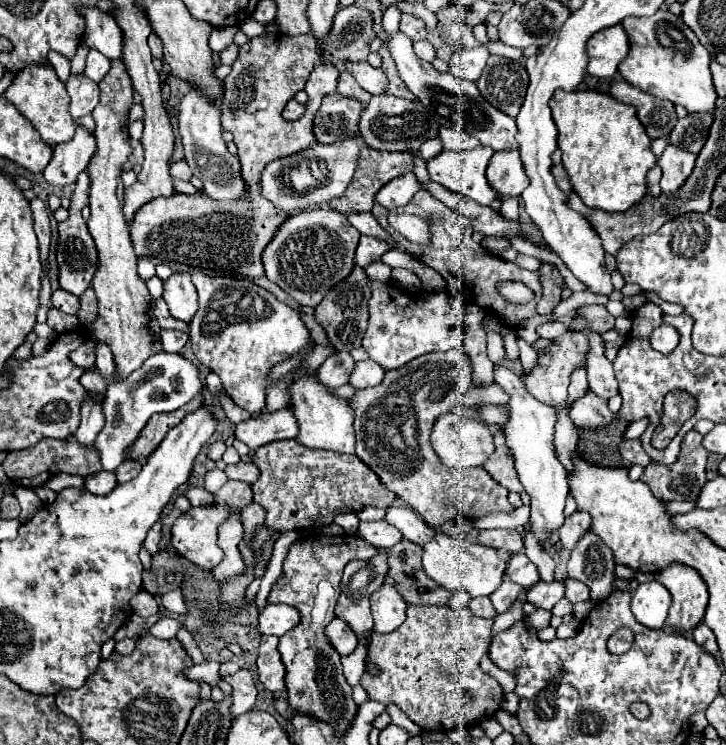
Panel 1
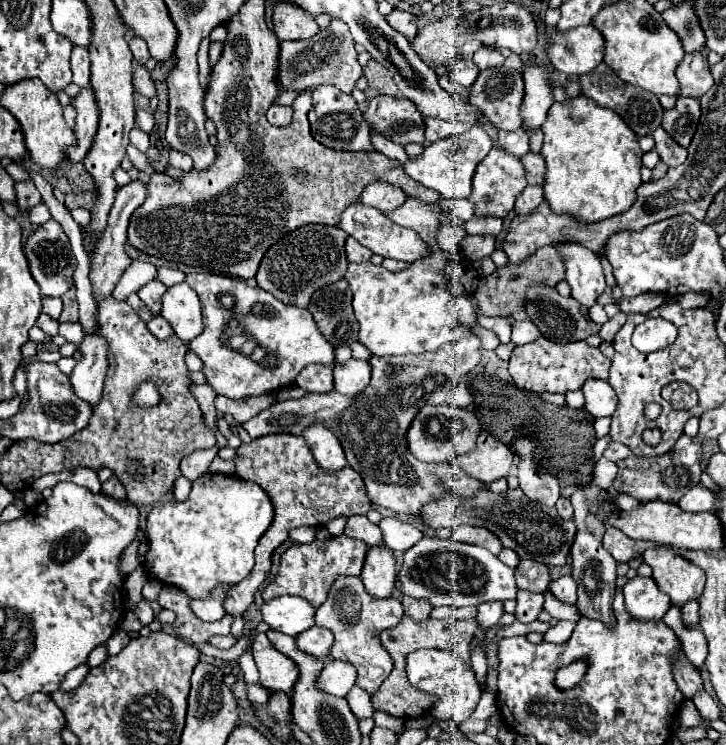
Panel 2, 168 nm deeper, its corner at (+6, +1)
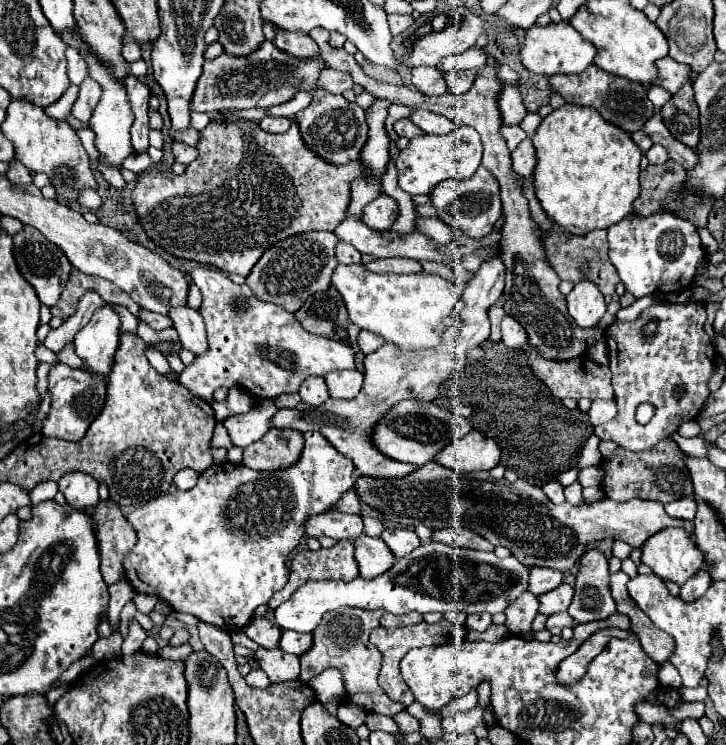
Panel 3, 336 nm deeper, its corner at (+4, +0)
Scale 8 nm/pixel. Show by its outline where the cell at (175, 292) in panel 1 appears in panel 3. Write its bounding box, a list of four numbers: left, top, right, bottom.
[171,305,207,355]

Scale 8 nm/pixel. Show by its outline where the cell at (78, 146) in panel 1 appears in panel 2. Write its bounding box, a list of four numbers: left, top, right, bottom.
[67,88,99,164]

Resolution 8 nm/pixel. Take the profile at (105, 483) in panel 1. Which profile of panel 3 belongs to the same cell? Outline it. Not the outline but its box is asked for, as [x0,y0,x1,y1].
[59,471,99,509]

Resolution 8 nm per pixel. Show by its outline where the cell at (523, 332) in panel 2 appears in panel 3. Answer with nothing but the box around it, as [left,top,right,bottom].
[501,315,527,349]

